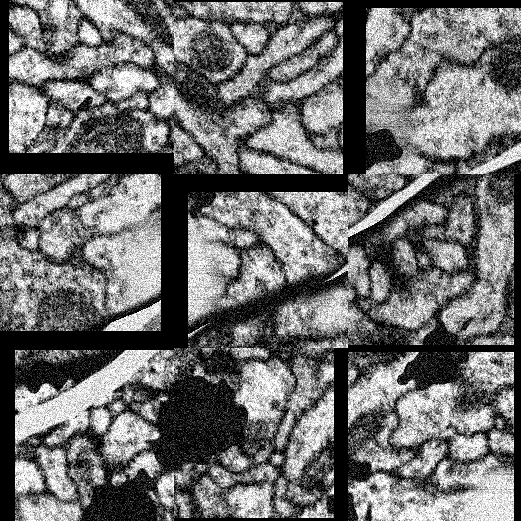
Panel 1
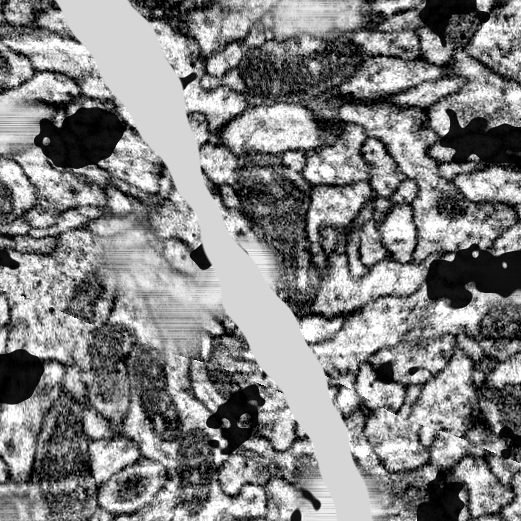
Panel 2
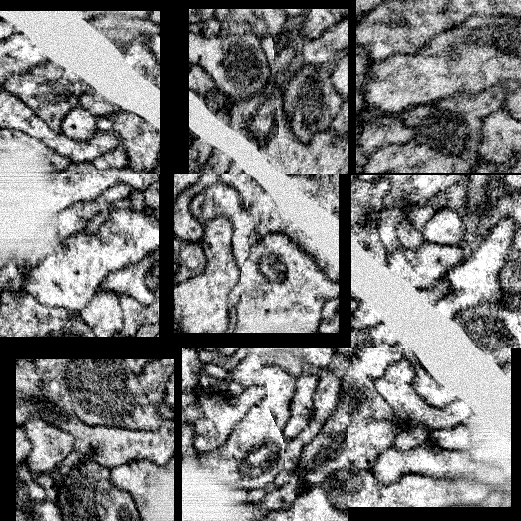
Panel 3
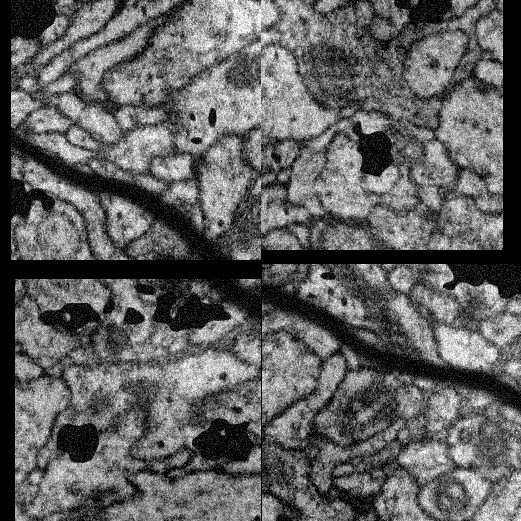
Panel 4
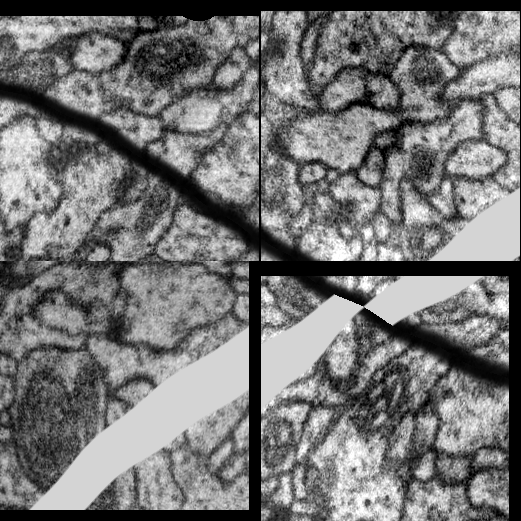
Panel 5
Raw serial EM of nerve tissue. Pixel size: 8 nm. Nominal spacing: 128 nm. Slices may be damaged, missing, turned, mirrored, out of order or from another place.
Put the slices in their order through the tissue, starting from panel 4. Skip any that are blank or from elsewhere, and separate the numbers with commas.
4, 1, 3, 5, 2

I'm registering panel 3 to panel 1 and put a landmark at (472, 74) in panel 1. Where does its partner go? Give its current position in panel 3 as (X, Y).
(492, 36)

